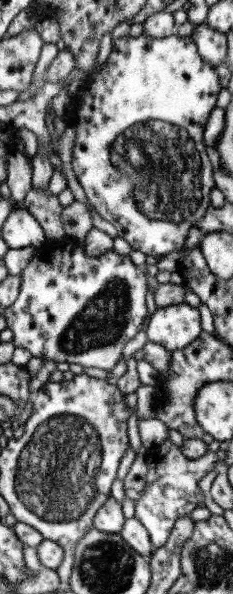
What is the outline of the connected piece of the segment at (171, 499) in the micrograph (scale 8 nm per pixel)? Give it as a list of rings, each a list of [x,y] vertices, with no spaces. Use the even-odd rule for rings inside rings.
[[[165,439],[157,446],[146,450],[146,474],[142,494],[134,501],[134,516],[147,530],[150,544],[158,548],[166,542],[174,521],[189,514],[199,502],[196,495],[197,481],[217,462],[215,453],[207,451],[198,459],[187,459],[171,441]]]

